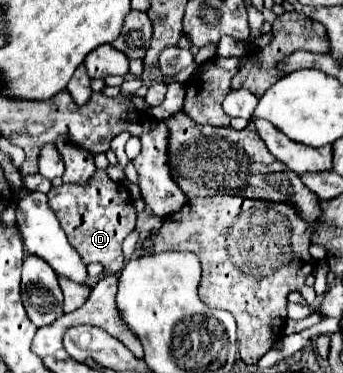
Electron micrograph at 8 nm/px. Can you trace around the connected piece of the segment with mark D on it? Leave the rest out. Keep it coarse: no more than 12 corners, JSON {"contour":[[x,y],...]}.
{"contour":[[97,169],[85,185],[49,191],[85,265],[123,269],[135,229],[123,183]]}

